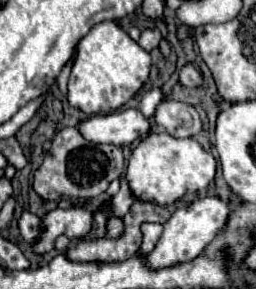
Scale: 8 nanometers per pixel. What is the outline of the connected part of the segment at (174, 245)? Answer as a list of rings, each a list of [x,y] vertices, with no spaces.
[[[216,195],[196,199],[194,203],[176,209],[174,215],[164,223],[164,233],[162,233],[160,241],[156,243],[154,251],[146,257],[146,265],[152,269],[162,269],[162,267],[168,267],[174,263],[194,259],[196,255],[200,255],[206,249],[206,245],[216,237],[216,233],[220,229],[224,229],[230,211],[232,211],[230,201],[224,201]]]

